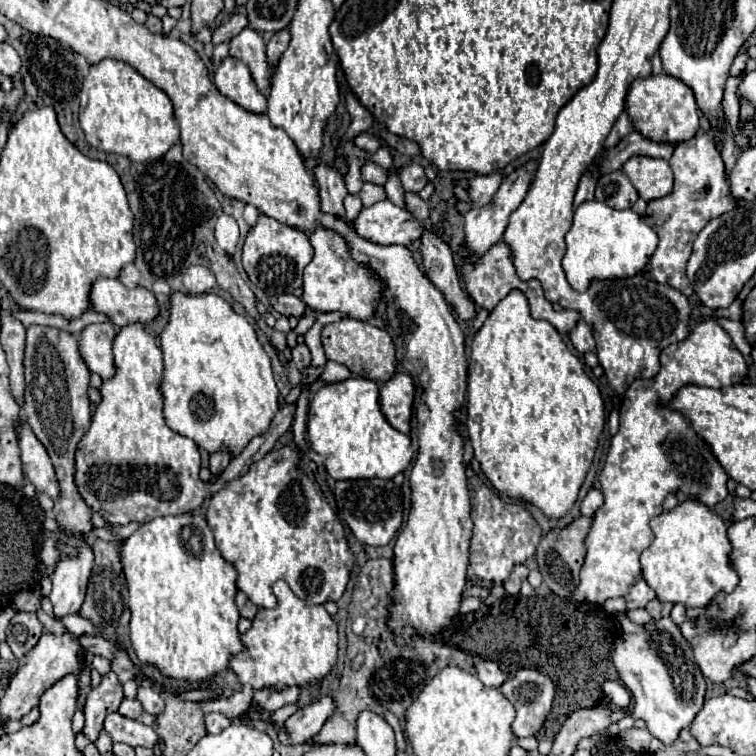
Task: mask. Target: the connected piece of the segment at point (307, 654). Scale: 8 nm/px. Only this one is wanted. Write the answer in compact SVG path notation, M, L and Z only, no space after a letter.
M283 580L273 585L273 592L278 600L277 606L257 612L251 620L251 628L241 634L245 650L229 660L229 666L237 674L239 682L249 684L255 690L265 686L305 686L323 678L337 662L337 624L327 610L297 598Z

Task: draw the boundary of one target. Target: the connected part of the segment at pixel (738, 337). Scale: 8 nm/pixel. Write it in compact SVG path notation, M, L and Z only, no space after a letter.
M719 318L719 324L731 334L731 338L733 338L737 350L747 356L747 354L751 352L751 346L747 344L747 340L745 340L745 336L743 336L743 324L741 324L741 322L735 322L735 320L727 320L727 318Z

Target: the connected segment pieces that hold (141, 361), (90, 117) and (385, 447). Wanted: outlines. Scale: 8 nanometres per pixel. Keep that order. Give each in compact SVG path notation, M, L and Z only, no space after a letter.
M133 322L123 326L115 340L113 340L113 356L115 356L115 376L109 380L103 380L99 392L101 392L101 402L97 404L91 426L81 438L75 454L75 484L81 494L81 498L87 502L91 512L99 514L103 520L107 520L113 526L129 524L133 520L137 522L147 522L153 520L155 516L165 516L165 514L175 514L175 512L189 512L201 506L205 496L215 494L219 488L227 486L233 478L239 478L243 472L247 472L249 464L259 460L259 456L265 456L277 442L281 434L285 434L293 422L295 406L283 406L275 414L271 426L255 436L243 452L231 460L231 464L220 474L215 484L205 484L199 480L199 468L201 468L201 456L199 448L193 440L183 438L175 434L163 420L163 400L159 396L159 372L163 370L163 354L155 342L155 336L151 336L143 324Z
M105 58L91 66L91 72L83 82L79 122L91 146L127 156L131 162L157 160L179 142L179 126L169 96L121 60Z
M361 376L325 384L317 390L309 402L307 438L311 450L323 456L325 470L333 480L391 480L403 472L413 458L411 438L391 428L381 414L377 382Z

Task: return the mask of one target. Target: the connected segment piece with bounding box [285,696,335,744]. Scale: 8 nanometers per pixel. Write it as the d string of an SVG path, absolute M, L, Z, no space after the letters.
M319 696L315 702L311 702L309 706L299 708L285 724L285 732L287 736L297 742L297 744L305 744L309 742L313 736L319 734L319 730L323 728L325 720L335 712L335 700L331 696Z

